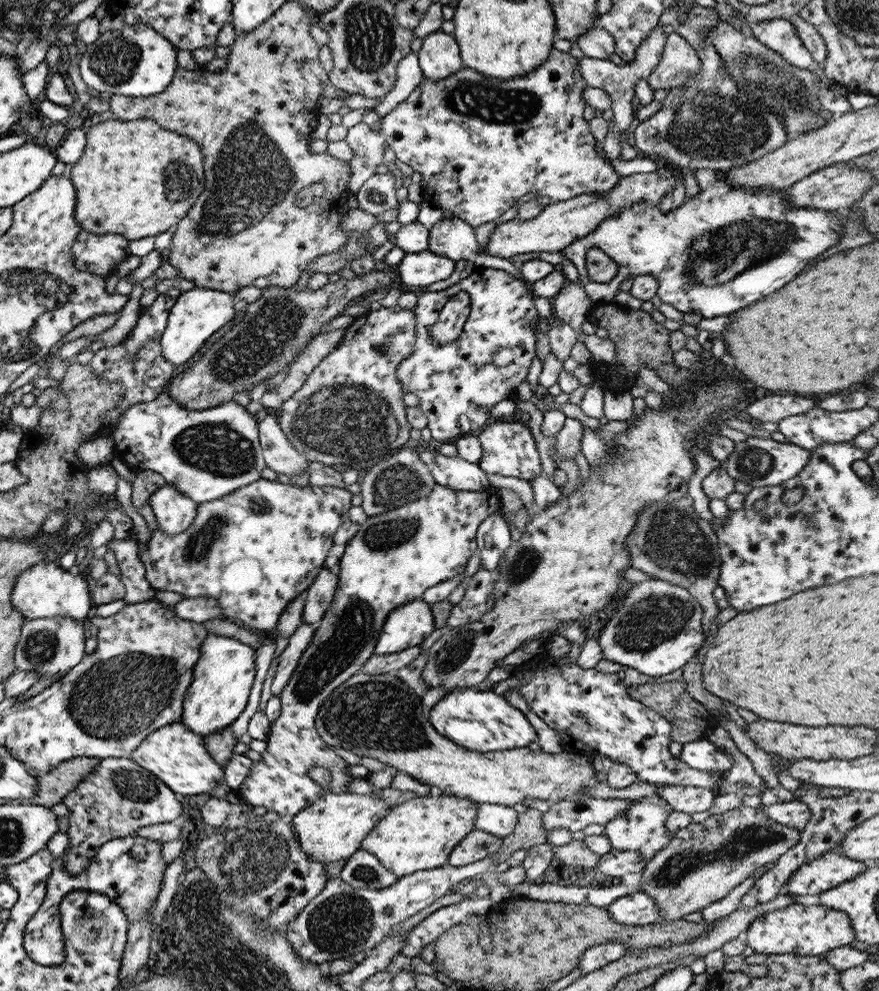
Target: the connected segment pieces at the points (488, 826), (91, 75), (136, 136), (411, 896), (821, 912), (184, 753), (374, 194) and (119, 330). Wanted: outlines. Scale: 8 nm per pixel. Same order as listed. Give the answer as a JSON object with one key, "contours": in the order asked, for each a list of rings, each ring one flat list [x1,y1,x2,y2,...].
{"contours":[[[481,804,474,828,504,838,518,824,518,812,503,804]],[[146,23,124,25,122,29,100,33,100,36,87,45,87,50,81,54,77,68,86,85,100,92,110,92,113,95,131,97,147,97,159,94,172,82,178,65,176,63,177,48]],[[110,119,90,128,82,157,68,169,76,188,76,222,94,234,121,234,129,241,158,236,178,224,205,190,206,176,201,147,188,137,158,126,152,119]],[[499,850,488,858,466,866,455,867,446,863,440,868,413,872,399,877,393,886,382,889,357,890,340,877,330,879,324,891,310,900,306,908,286,926,284,935,296,954,312,964,330,963,334,959,345,959,352,953,374,949,387,937,391,927,418,914,436,898,460,888,464,878,472,878,489,870,494,861,498,861,498,853]],[[794,903,786,908,760,914,748,926,746,936,747,945,756,954,796,954,796,956,822,957,830,950,849,945,856,938,856,932,846,912,832,910,822,904,805,906]],[[181,722,168,724,151,732,129,758,156,775,176,794,190,796,210,793,218,784,226,784,224,768,208,755,204,738,197,735]],[[374,174,368,178,364,185,354,194,362,210,372,215,382,216,382,214,390,209,397,208,398,202,396,198,395,180,397,174]],[[140,283,134,284,133,292,128,294,130,300,126,302,124,308,120,311,118,320,108,330,104,330,104,332,95,336,95,341,103,341,107,347,116,346,129,335,135,327,138,317,142,314,139,300,143,291,144,289]]]}

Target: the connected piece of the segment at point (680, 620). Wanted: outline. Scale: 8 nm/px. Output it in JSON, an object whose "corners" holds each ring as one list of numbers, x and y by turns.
{"corners":[[654,578,636,583,622,598,618,596,612,606,618,607,601,630,597,641,601,647,603,659,634,668,642,675,660,677,683,669,688,664,688,660,691,660,692,656,696,656,705,643,702,605,688,590,682,586,676,586,672,582]]}

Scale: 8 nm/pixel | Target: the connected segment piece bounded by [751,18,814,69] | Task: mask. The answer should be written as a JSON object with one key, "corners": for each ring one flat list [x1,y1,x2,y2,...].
{"corners":[[775,18,752,24,754,38,796,68,811,68,814,58,798,36,791,19]]}

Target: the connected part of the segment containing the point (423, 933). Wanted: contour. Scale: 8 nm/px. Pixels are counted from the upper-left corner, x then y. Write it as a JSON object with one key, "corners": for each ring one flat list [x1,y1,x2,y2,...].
{"corners":[[473,896,473,898,440,908,414,926,412,930,408,930,408,938,404,940,402,952,406,956,420,954,424,946,435,942,448,928,465,922,471,914,486,914,489,910,489,904,489,897,478,898]]}

